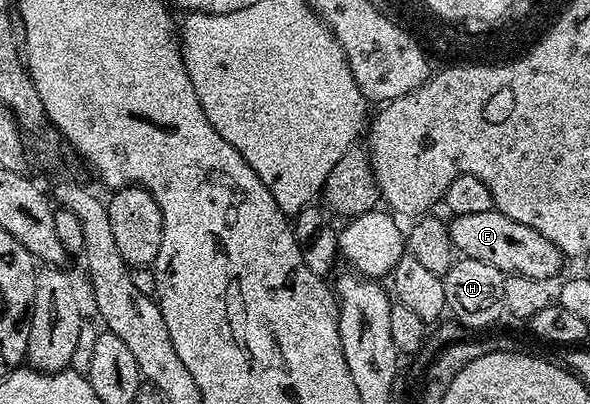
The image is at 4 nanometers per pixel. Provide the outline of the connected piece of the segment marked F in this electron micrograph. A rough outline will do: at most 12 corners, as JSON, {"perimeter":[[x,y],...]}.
{"perimeter":[[500,210],[455,216],[462,257],[551,280],[565,255]]}

